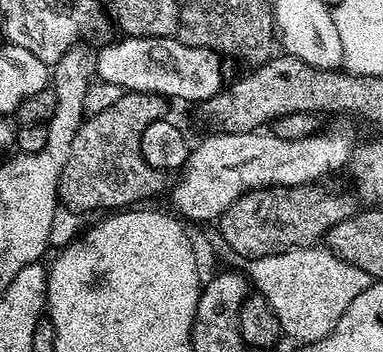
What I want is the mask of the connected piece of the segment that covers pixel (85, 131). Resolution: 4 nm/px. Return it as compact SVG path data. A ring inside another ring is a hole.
M133 90L125 92L118 104L110 104L106 112L89 114L78 128L78 136L74 136L74 144L70 144L70 156L66 160L66 168L62 168L60 177L59 201L68 210L104 210L100 212L119 212L125 208L135 207L143 198L152 198L164 190L165 175L161 171L150 168L142 156L142 132L147 126L165 117L166 99L161 94L147 94Z

